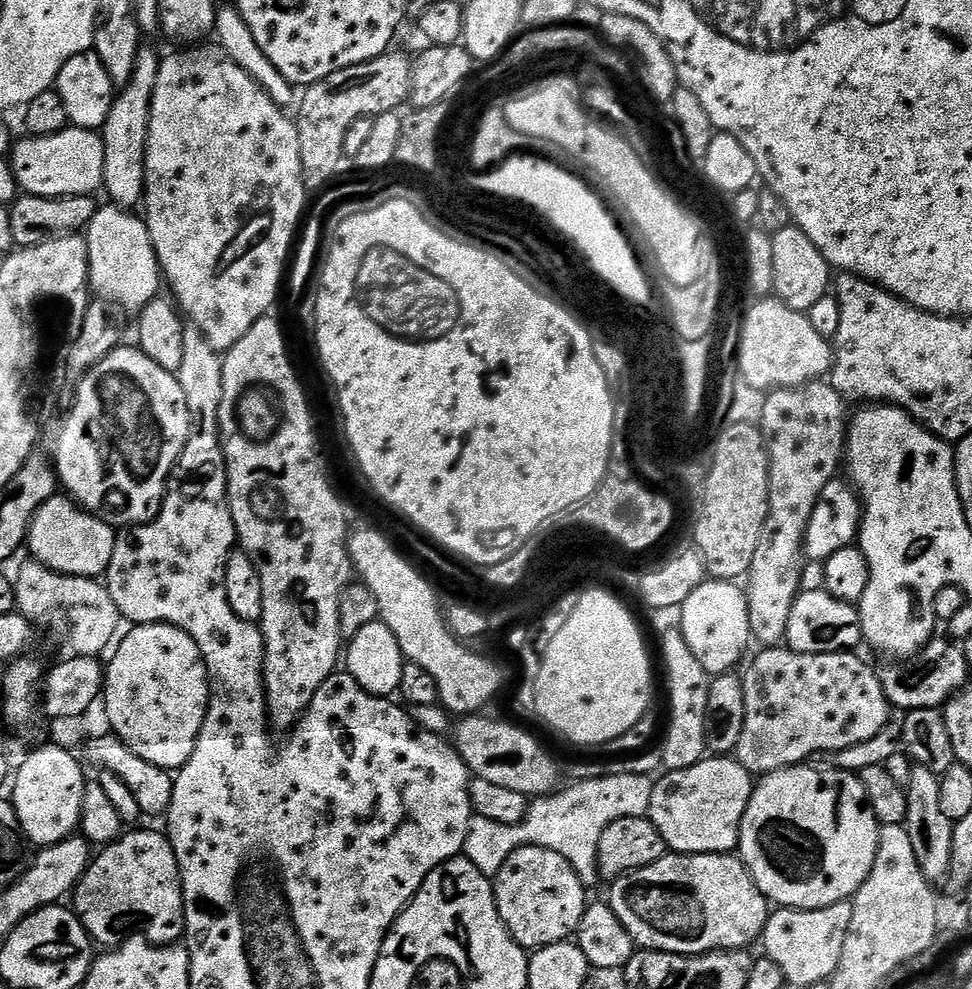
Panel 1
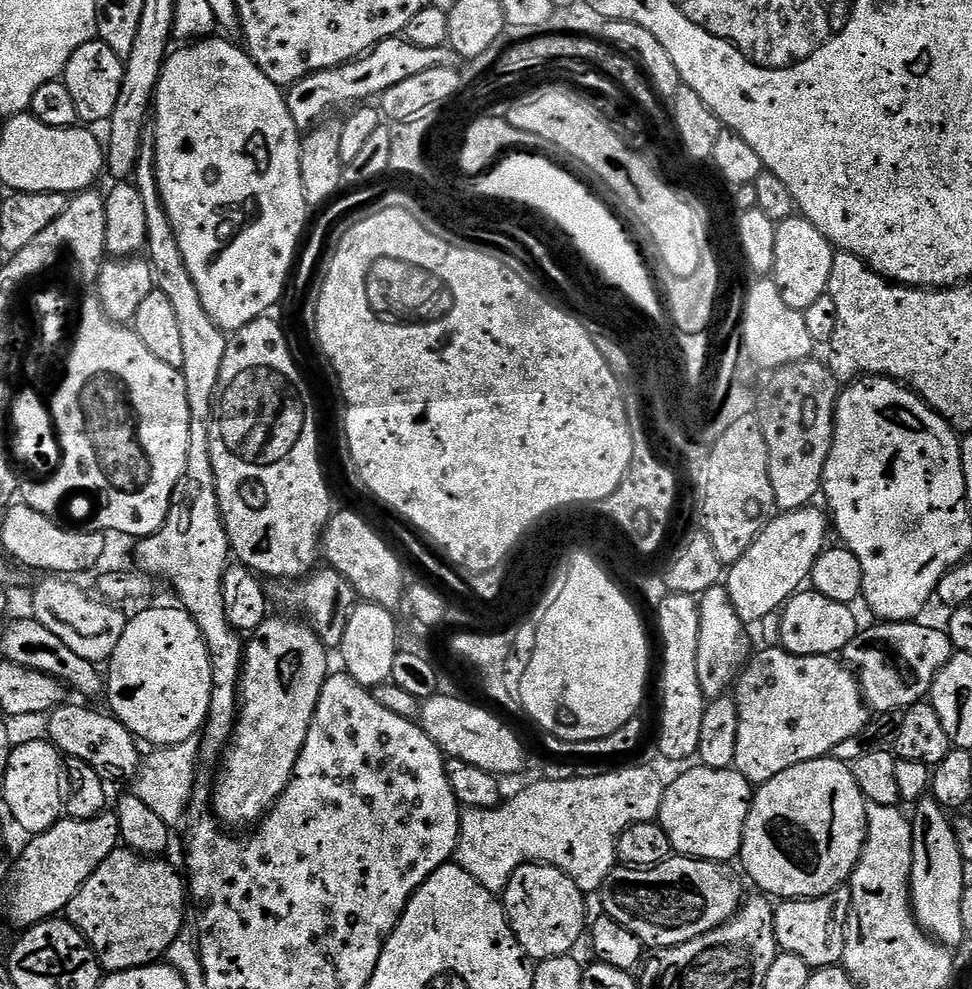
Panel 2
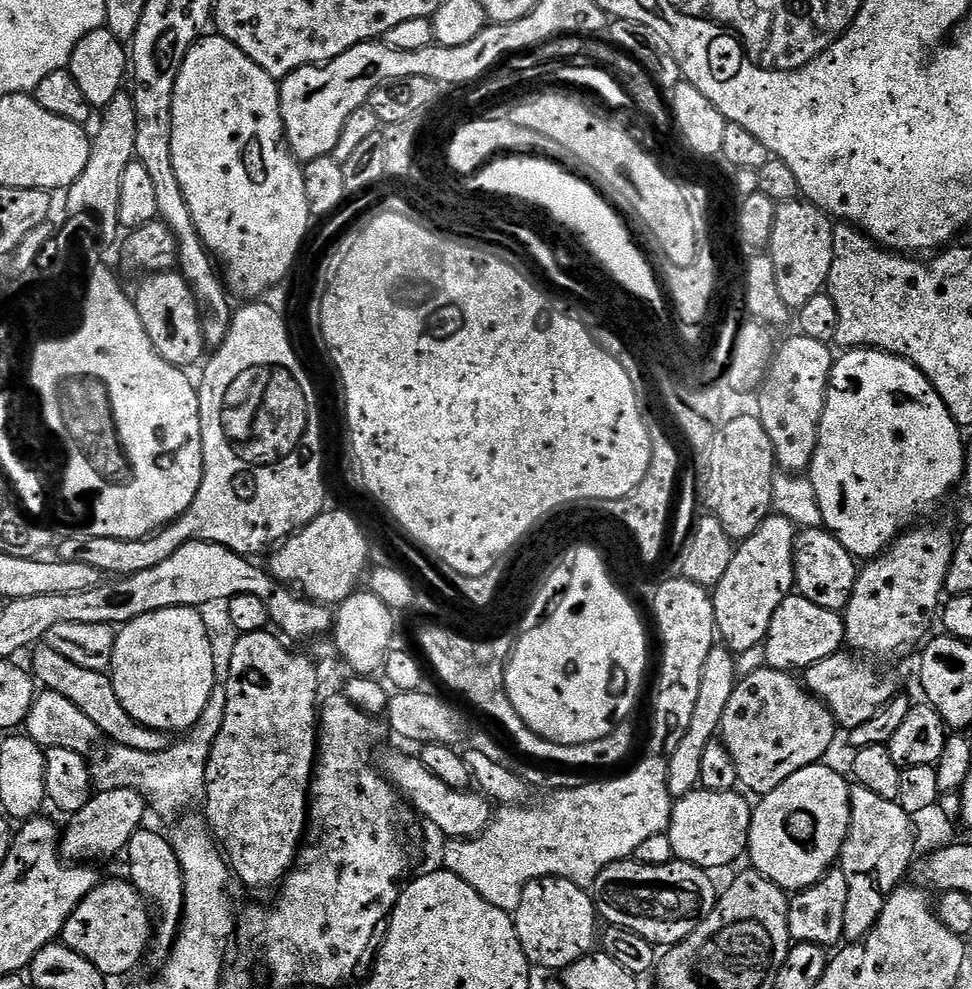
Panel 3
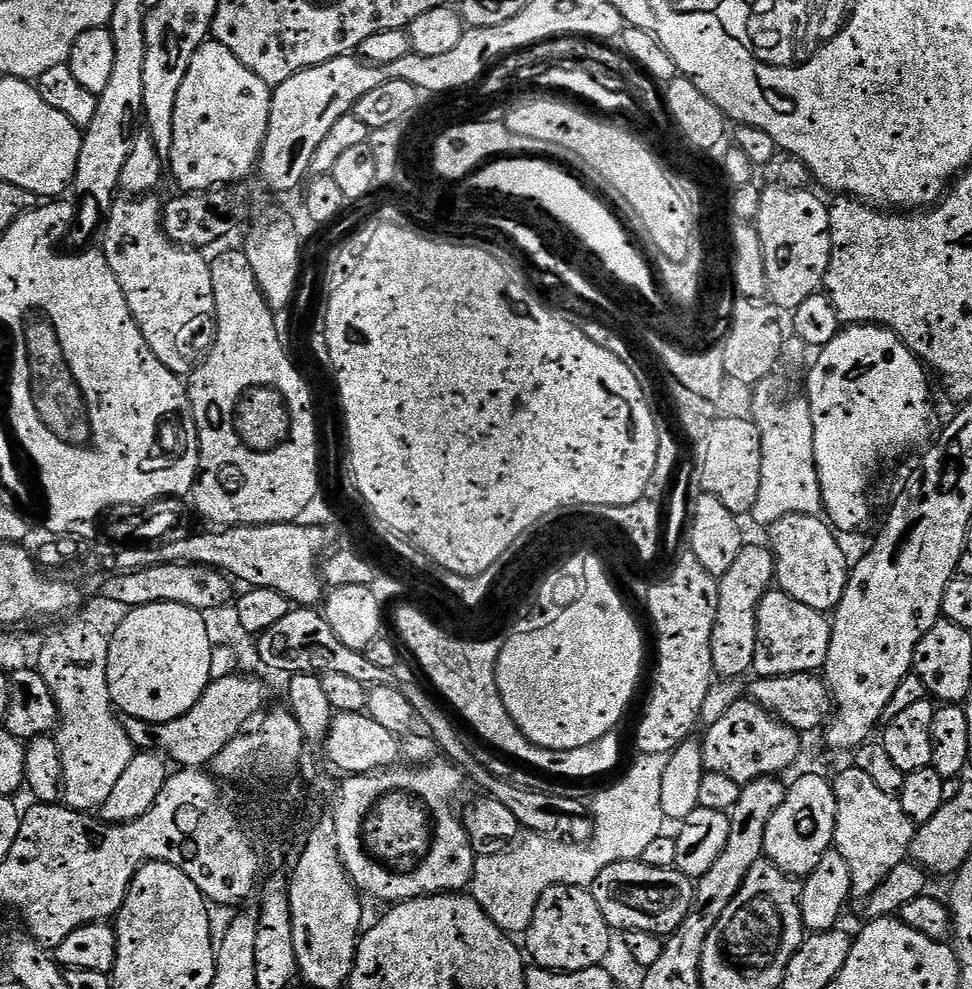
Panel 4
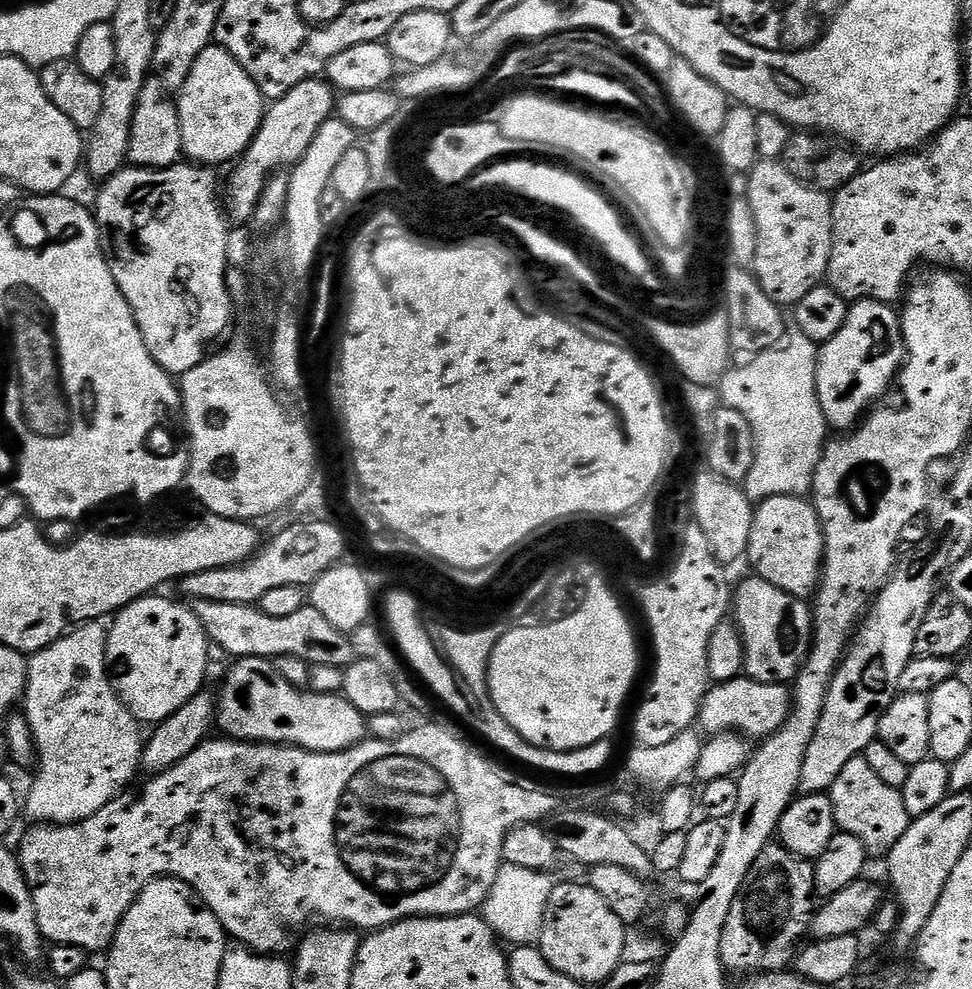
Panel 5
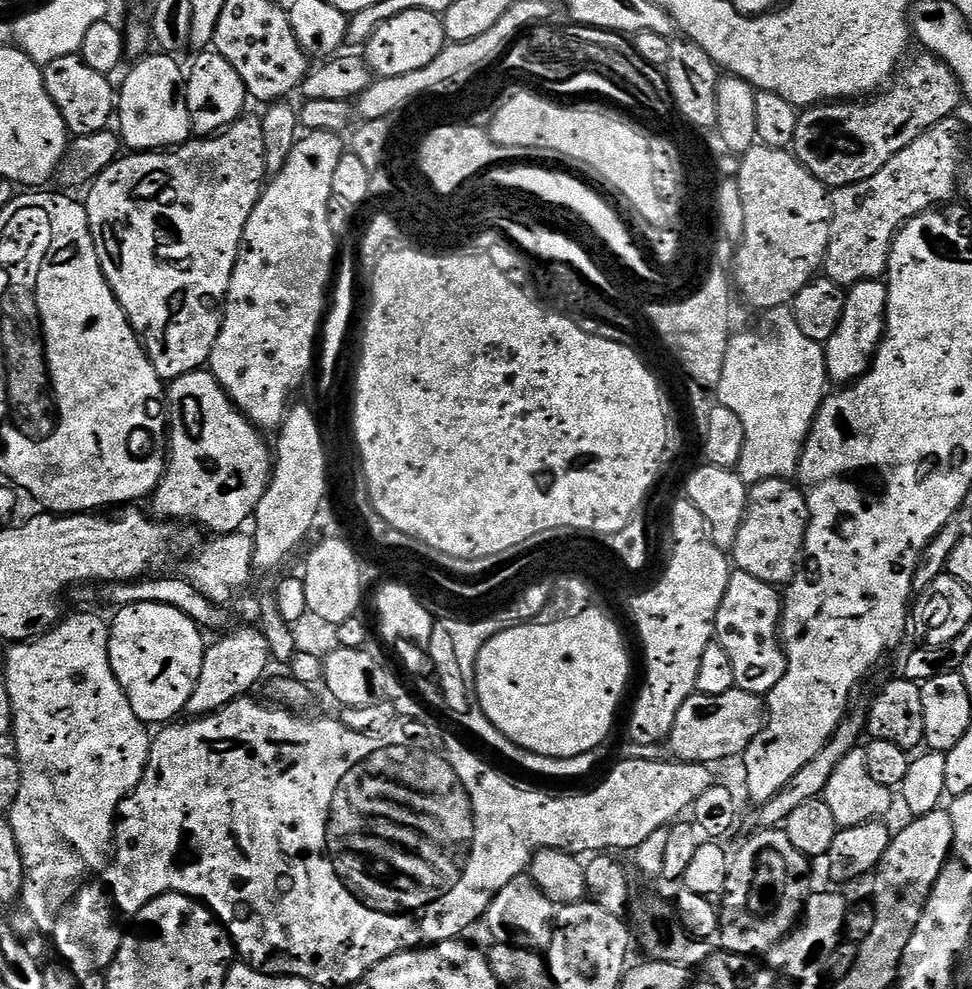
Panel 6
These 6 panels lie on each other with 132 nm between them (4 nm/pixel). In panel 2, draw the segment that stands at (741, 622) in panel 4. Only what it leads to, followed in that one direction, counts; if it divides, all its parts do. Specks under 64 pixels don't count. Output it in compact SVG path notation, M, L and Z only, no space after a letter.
M816 507L773 515L762 534L758 534L754 546L727 569L730 602L734 602L734 610L738 610L738 618L742 618L745 625L759 625L771 611L783 609L790 597L801 591L803 584L800 583L811 577L814 562L818 562L829 543L828 532L830 536L830 517L823 507Z

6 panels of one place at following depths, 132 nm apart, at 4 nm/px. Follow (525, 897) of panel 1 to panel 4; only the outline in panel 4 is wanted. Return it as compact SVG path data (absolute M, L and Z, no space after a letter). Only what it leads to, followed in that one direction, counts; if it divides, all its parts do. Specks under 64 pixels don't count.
M559 884L546 890L538 902L526 933L526 952L538 968L559 972L598 968L612 948L612 936L613 929L609 928L602 910L598 910L598 902L588 888Z

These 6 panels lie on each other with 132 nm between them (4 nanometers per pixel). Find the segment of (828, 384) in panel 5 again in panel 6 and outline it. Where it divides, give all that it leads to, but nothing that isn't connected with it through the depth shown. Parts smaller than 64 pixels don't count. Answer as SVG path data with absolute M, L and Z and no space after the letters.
M883 279L863 280L851 285L847 293L846 306L842 310L842 322L838 322L838 330L834 330L834 334L824 345L824 361L828 367L829 381L836 383L837 380L837 385L840 386L847 386L868 373L868 367L872 365L876 351L880 349L880 342L884 339L884 315L888 309L888 286Z

